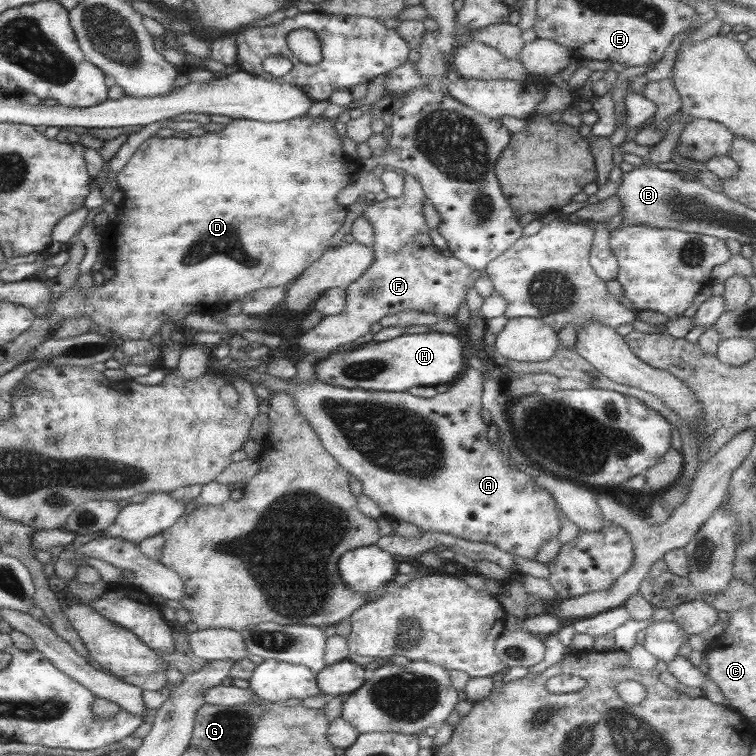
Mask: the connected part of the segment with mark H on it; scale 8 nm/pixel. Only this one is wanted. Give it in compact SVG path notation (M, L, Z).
M423 332L396 336L383 342L368 342L348 351L323 356L314 366L313 379L345 388L375 392L407 392L411 386L433 386L455 381L465 368L463 347L455 335Z

